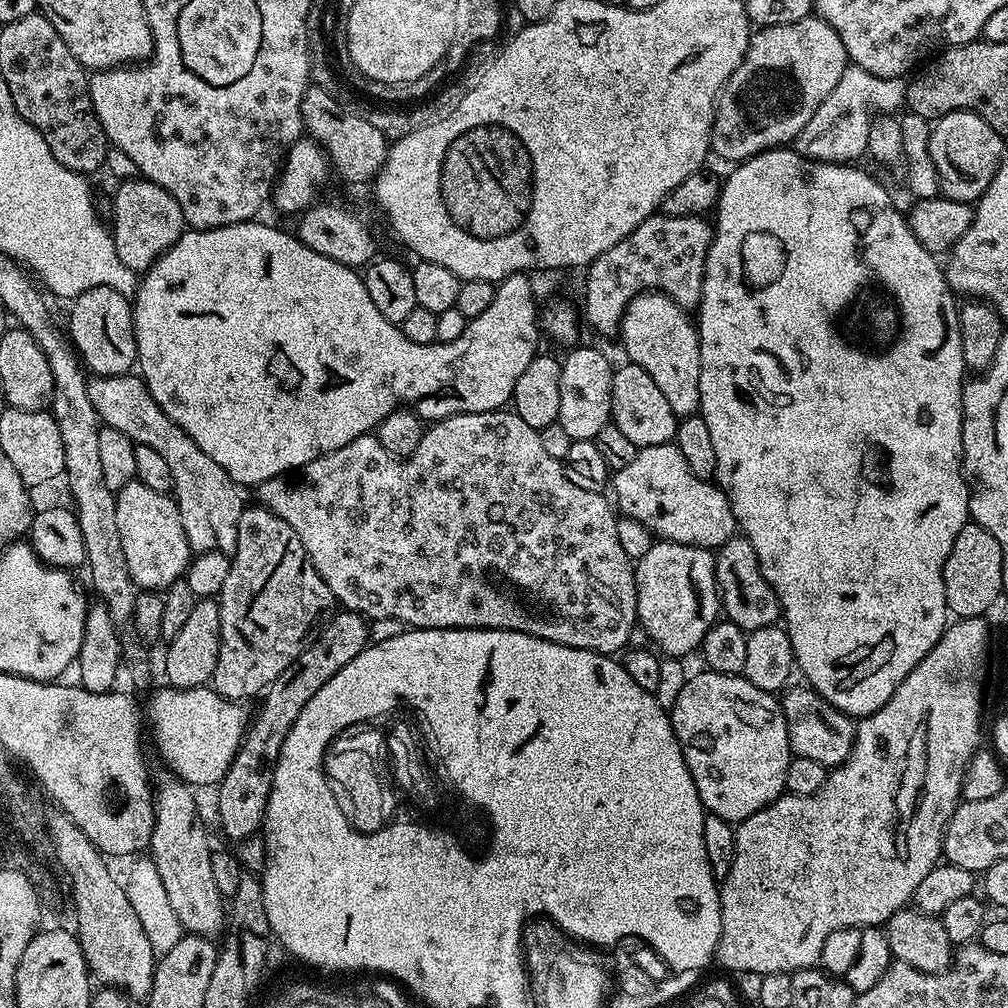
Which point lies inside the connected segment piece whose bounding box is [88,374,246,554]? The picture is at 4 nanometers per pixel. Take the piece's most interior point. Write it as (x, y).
(210, 502)

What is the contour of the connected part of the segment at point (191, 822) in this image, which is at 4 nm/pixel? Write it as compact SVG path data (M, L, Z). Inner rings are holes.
M179 778L167 779L161 782L160 788L158 784L154 792L150 859L157 866L171 909L178 916L183 931L193 936L216 938L226 928L226 900L214 882L214 870L210 867L213 849L208 848L208 836L196 821L196 796L192 793L195 791Z

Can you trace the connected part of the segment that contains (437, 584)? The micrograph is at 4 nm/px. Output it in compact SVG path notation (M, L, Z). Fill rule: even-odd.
M515 410L463 412L435 421L425 431L414 454L406 458L390 455L376 441L375 435L365 434L338 450L314 458L295 472L275 476L255 485L254 492L263 507L278 514L278 518L285 520L294 534L300 536L308 560L314 570L318 570L326 586L330 586L333 601L341 609L357 612L369 621L398 618L404 625L412 628L505 628L558 642L562 646L589 648L591 652L605 654L616 654L616 651L619 653L629 643L627 640L632 627L637 627L636 570L633 561L628 559L618 542L618 516L609 497L607 500L607 495L574 486L574 482L566 478L563 463L546 454L539 431L526 426L526 422L522 422ZM500 568L512 568L512 572L504 576Z

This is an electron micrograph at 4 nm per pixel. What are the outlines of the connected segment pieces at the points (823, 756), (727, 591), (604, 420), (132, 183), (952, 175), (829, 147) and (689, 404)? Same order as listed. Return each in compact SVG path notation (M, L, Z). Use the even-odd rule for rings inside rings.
M807 686L789 687L779 697L779 702L782 714L786 718L793 756L810 758L813 762L822 762L822 766L829 770L847 762L856 737L856 724L853 717L830 706L826 698L822 698L813 688Z
M742 534L729 538L715 553L716 588L720 591L722 612L729 620L733 620L743 632L750 633L762 630L762 626L770 626L781 619L780 603L766 578L762 578L762 570L758 566L758 554L754 554L754 546Z
M573 347L568 357L563 357L560 365L560 393L561 400L558 402L558 414L560 419L558 423L566 434L574 440L595 440L598 430L606 426L612 419L612 373L614 364L611 364L602 353L596 348L578 348Z
M143 178L126 180L117 183L115 187L112 212L116 217L110 220L114 246L118 250L118 258L122 258L122 266L143 274L186 231L182 206L174 202L174 194Z
M954 111L932 124L930 158L938 174L940 195L945 200L972 204L990 186L1002 158L1006 155L1006 140L995 132L985 118L976 113Z
M855 66L844 69L842 78L838 78L838 86L826 94L822 106L814 110L810 122L802 126L794 141L794 151L808 160L821 160L827 164L856 162L860 155L868 151L867 138L873 117L868 116L872 103L876 100L876 112L880 114L896 114L905 107L905 81L880 80L874 74ZM899 108L901 108L899 110Z
M649 290L634 297L626 306L618 333L618 341L628 355L625 357L654 378L678 418L693 415L700 407L700 334L697 325L688 321L688 316L685 309L679 308L663 292Z

